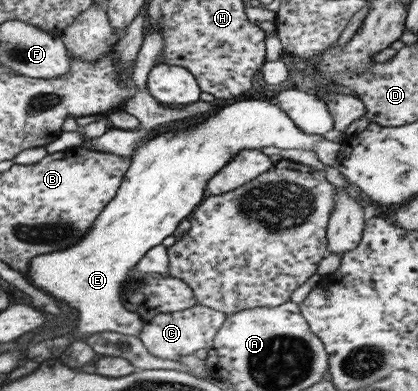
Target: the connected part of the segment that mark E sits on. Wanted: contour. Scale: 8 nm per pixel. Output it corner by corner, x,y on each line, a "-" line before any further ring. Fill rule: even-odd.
245,99
223,106
215,116
211,116
203,122
181,129
179,132
165,132
152,138
145,144
137,146
132,155
131,165
125,172
120,188
115,197
103,208
100,215
93,222
93,229
79,240
75,245
55,251
55,253
45,253
39,257
33,257
26,271
26,279
34,288
45,294
67,303
75,311
79,311
79,322
74,333
70,336
61,336
53,340
43,341
37,345
27,347
27,357
29,359
49,359
51,355
59,355
67,346
71,345
73,337
80,337
85,334
101,333
102,331
113,331
123,335
138,336
145,325
140,315
124,308
121,303
120,293
122,287
128,280
128,273
147,254
151,248
160,245
163,240
173,236
183,219
187,219
197,205
203,201
206,185
239,150
258,149
263,147
277,147
277,149
305,149
313,151
317,159
325,166
335,166
337,156
340,152
340,144
325,140
324,136
311,135
305,133
295,125
295,122
285,110
276,104
256,99

